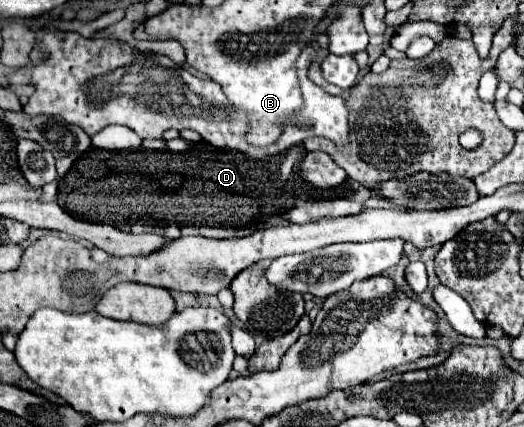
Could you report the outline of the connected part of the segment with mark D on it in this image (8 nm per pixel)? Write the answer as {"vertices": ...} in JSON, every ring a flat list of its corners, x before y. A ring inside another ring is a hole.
{"vertices":[[208,143,192,151,148,151,122,149,104,151,90,147,72,169,58,179,58,205,76,219,92,223,146,223,146,225,182,225,190,209,192,225,220,225,220,227,252,227,268,223,274,215,286,213,300,199,338,199,354,193,346,191,346,183,322,191,302,183,300,163,306,155,304,145,294,145,288,151,268,157,266,161,248,161,242,153,230,149,216,149]]}

